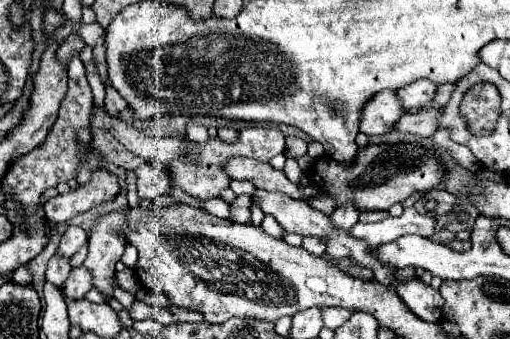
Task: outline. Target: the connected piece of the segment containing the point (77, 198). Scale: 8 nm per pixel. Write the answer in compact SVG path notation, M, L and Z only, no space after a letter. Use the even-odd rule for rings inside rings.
M94 170L88 184L82 184L68 194L58 194L56 198L50 198L44 204L44 212L50 222L70 222L78 212L86 212L100 202L112 200L118 194L118 188L120 186L114 174L108 174L106 170Z

